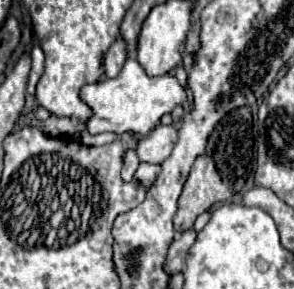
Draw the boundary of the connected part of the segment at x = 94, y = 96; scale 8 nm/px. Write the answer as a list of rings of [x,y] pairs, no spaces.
[[[128,57],[118,77],[114,79],[104,77],[96,83],[84,85],[80,91],[80,97],[94,111],[94,115],[86,121],[86,127],[92,135],[106,133],[106,131],[114,131],[114,133],[130,131],[144,137],[156,127],[160,117],[164,113],[170,113],[176,105],[182,105],[184,109],[188,109],[186,89],[178,83],[174,75],[166,73],[166,75],[150,77],[146,75],[142,65],[134,57]]]

